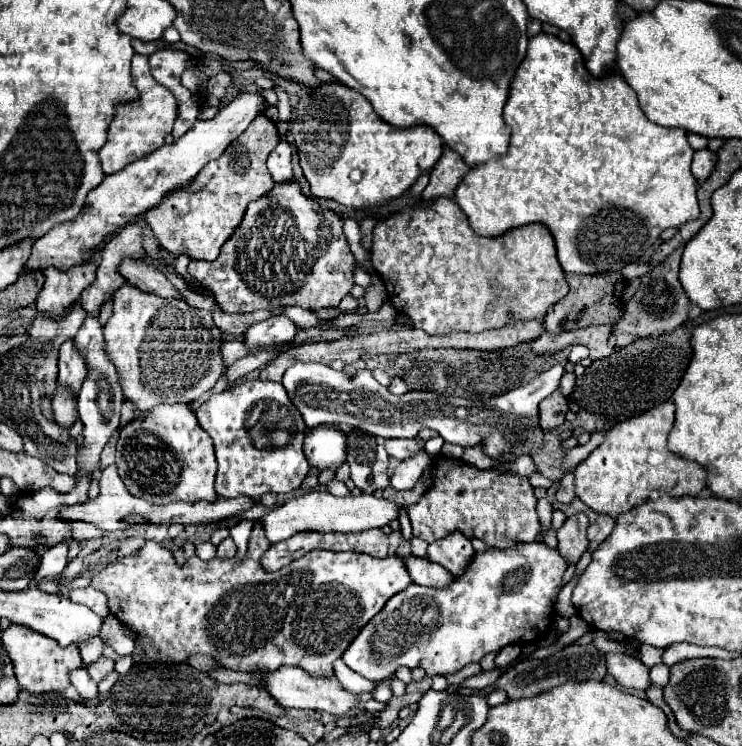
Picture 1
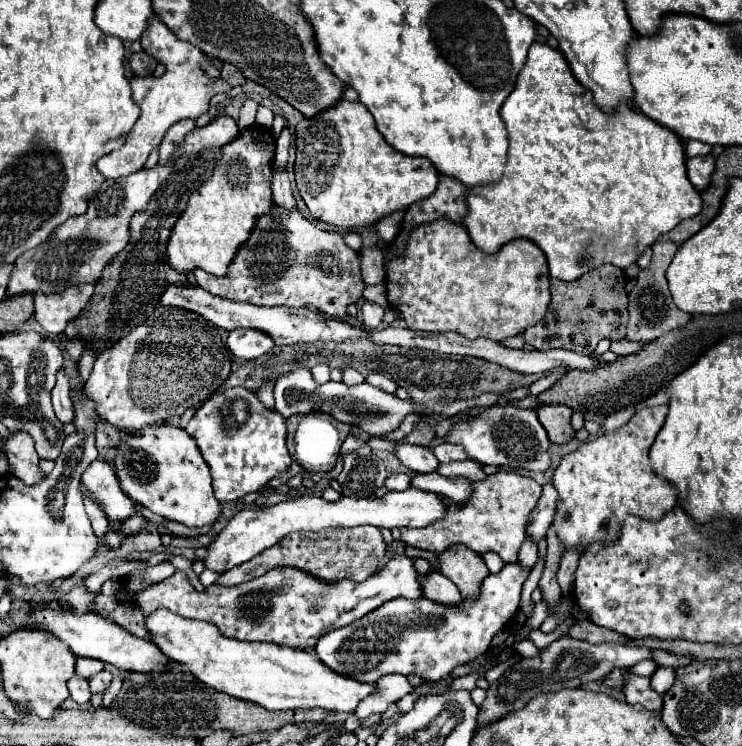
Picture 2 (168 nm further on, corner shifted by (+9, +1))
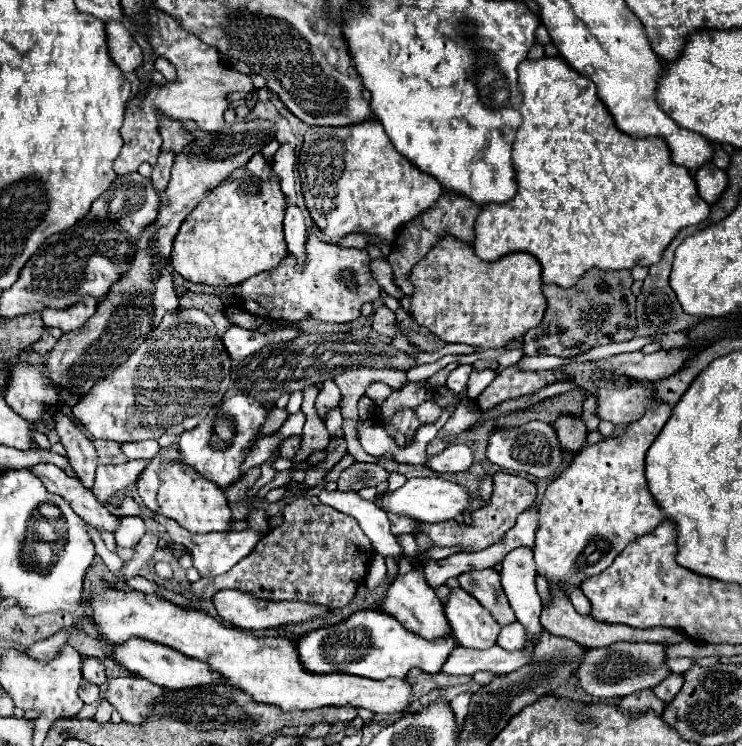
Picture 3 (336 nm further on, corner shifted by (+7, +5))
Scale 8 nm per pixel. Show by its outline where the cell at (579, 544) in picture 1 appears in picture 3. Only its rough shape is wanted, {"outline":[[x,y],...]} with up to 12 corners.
{"outline":[[562,590],[542,610],[540,624],[554,636],[580,646],[612,642],[678,644],[672,628],[638,630],[582,616]]}

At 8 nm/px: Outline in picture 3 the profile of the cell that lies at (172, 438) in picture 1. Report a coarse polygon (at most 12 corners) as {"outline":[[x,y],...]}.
{"outline":[[178,446],[138,478],[148,510],[188,532],[226,532],[224,492],[182,470]]}

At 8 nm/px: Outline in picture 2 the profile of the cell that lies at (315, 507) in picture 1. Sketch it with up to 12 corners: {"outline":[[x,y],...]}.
{"outline":[[418,488],[240,510],[210,544],[224,572],[290,532],[424,528],[444,516]]}

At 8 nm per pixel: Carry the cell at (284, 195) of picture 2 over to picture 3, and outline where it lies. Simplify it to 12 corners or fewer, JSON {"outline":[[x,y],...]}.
{"outline":[[298,206],[286,208],[284,236],[298,268],[306,262],[306,226]]}

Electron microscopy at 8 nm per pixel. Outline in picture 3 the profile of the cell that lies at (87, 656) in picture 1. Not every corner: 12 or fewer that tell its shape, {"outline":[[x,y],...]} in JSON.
{"outline":[[82,660],[82,676],[96,686],[108,680],[102,662]]}

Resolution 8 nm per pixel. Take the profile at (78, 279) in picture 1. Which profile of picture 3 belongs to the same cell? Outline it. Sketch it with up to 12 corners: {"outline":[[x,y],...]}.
{"outline":[[86,296],[66,310],[42,310],[48,328],[66,334],[82,328],[98,302]]}

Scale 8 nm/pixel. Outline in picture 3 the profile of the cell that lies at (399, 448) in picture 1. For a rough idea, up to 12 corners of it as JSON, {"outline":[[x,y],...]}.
{"outline":[[464,444],[448,446],[430,458],[436,472],[466,472],[472,450]]}

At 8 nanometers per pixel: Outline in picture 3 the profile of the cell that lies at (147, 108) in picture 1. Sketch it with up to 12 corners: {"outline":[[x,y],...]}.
{"outline":[[158,8],[148,42],[176,82],[134,98],[124,114],[116,174],[154,168],[156,112],[218,132],[228,94],[250,76]]}

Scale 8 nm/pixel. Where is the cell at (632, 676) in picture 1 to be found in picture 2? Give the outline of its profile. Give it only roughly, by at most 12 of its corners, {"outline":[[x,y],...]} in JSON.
{"outline":[[626,672],[622,692],[626,702],[648,710],[662,708],[662,696],[650,677]]}

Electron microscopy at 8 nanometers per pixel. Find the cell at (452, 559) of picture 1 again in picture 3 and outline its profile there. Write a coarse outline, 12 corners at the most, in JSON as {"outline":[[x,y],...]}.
{"outline":[[494,568],[460,574],[460,588],[474,596],[500,626],[514,622],[502,604]]}

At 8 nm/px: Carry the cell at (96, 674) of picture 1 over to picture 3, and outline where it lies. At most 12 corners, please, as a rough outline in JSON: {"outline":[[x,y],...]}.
{"outline":[[138,676],[108,682],[106,700],[124,722],[152,714],[166,690]]}

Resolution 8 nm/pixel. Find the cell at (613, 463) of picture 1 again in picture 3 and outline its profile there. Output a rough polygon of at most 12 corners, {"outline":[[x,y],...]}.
{"outline":[[672,414],[580,450],[538,506],[536,574],[606,570],[662,510],[644,456]]}

